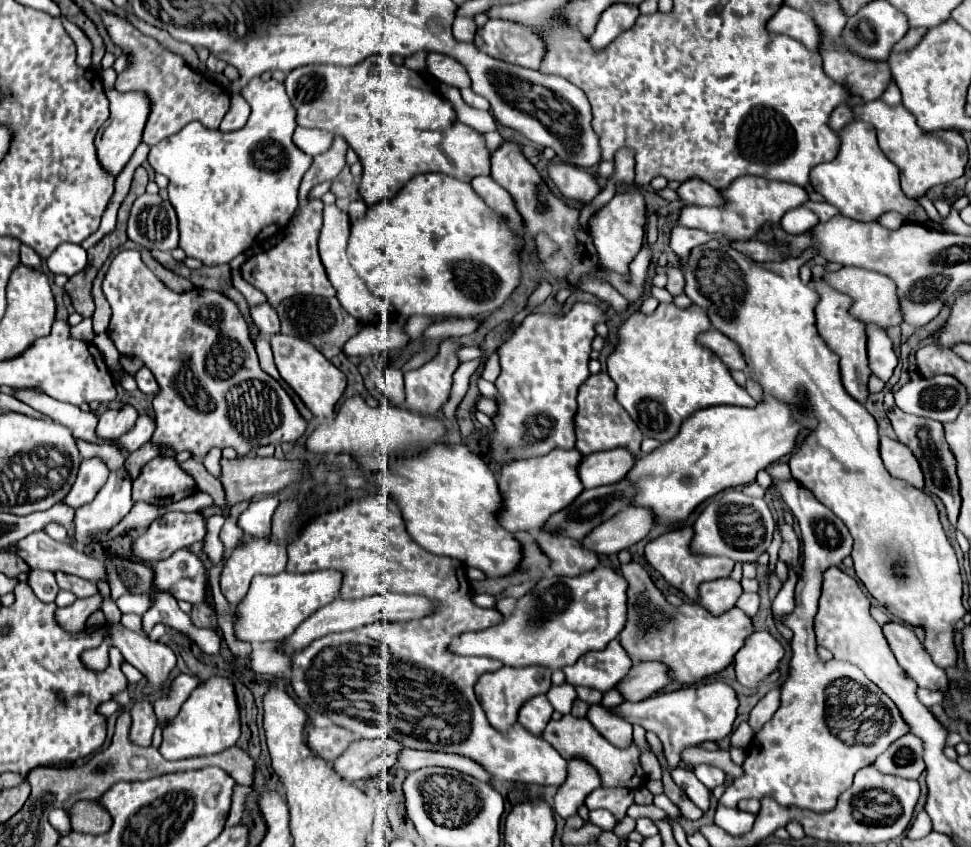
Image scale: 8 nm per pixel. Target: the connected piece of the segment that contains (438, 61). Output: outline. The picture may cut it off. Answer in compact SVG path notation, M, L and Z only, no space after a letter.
M428 54L426 68L434 78L438 78L440 82L454 86L458 90L468 88L468 84L470 84L470 78L466 76L466 70L462 70L462 64L458 64L456 60L452 60L444 54Z

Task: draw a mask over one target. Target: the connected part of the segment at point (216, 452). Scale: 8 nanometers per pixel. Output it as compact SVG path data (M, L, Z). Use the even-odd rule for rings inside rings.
M212 449L205 456L203 464L205 468L211 473L214 477L219 478L221 475L221 466L220 459L222 456L222 451L220 449Z

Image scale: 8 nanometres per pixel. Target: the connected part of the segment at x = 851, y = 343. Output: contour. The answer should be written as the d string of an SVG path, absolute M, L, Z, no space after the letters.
M820 280L814 282L818 294L820 294L820 302L816 306L816 326L818 326L818 334L822 336L822 340L826 342L826 346L840 356L840 372L842 372L842 384L846 388L846 392L858 400L858 402L866 402L868 398L868 378L870 378L870 368L868 368L868 352L866 352L866 332L864 332L864 324L854 320L848 314L848 306L850 306L850 298L834 292L830 286L826 286Z

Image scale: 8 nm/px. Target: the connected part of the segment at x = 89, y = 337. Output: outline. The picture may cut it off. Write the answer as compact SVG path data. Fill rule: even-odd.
M84 318L80 324L70 328L70 336L74 340L84 340L84 342L92 342L94 340L94 330L92 330L92 318Z

